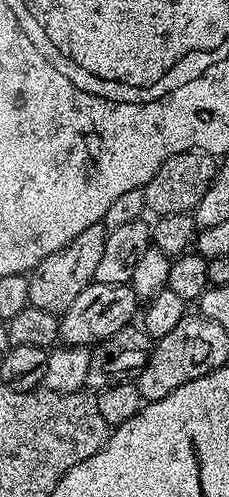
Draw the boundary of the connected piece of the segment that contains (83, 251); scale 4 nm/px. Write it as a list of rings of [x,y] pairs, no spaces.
[[[101,224],[83,228],[83,232],[79,232],[79,236],[75,236],[73,242],[59,248],[59,252],[51,252],[51,256],[47,256],[35,269],[29,271],[29,305],[43,308],[43,312],[51,312],[58,316],[65,314],[67,308],[71,308],[71,304],[79,296],[79,292],[83,292],[83,288],[94,282],[95,268],[103,256],[106,233],[104,225]]]

